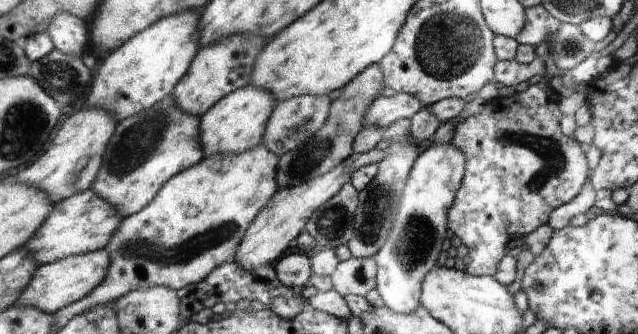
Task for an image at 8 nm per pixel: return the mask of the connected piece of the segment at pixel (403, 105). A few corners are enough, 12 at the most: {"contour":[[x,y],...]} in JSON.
{"contour":[[406,93],[379,97],[366,116],[368,126],[386,129],[413,117],[421,101]]}

